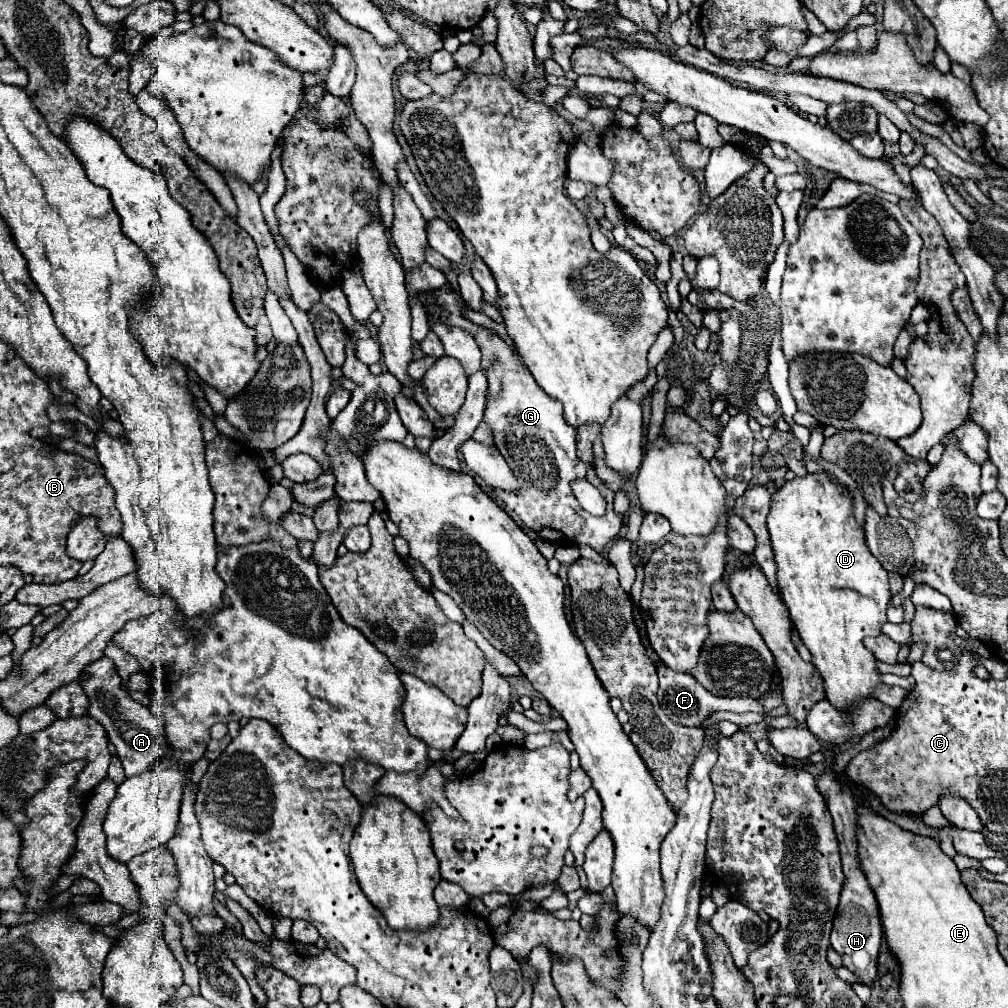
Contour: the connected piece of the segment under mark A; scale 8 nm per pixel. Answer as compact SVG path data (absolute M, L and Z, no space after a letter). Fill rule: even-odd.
M102 657L94 663L90 663L84 671L88 671L88 679L82 683L84 691L90 697L88 715L94 717L108 733L118 757L122 759L122 767L126 777L140 775L146 767L152 767L158 763L158 759L164 759L172 755L172 747L168 745L164 723L148 713L148 709L140 703L134 703L126 697L126 693L120 689L120 675L114 671L114 663L108 657Z

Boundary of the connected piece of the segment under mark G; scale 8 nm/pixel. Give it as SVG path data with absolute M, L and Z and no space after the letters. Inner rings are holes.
M450 285L432 291L436 305L430 307L432 319L440 319L446 325L462 327L474 335L482 351L482 367L488 369L488 395L484 409L484 423L494 435L494 445L510 465L514 477L518 479L516 491L494 489L496 497L508 507L510 513L520 517L520 521L532 529L540 539L554 545L588 545L602 553L618 537L622 527L622 515L614 511L614 491L600 481L592 463L584 463L576 455L576 431L566 425L562 417L562 405L550 399L534 381L528 367L510 349L504 339L486 327L474 325L462 317L460 303ZM576 479L590 481L606 499L606 513L594 517L578 503L572 493L572 483Z

